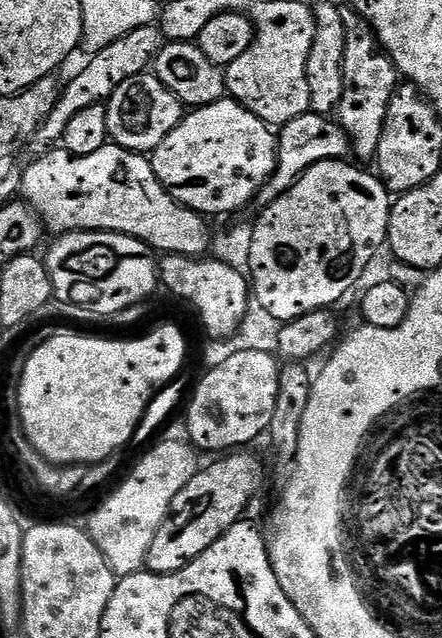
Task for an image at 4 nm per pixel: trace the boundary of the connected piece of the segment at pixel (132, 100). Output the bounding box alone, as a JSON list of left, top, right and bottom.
[105,74,184,154]

